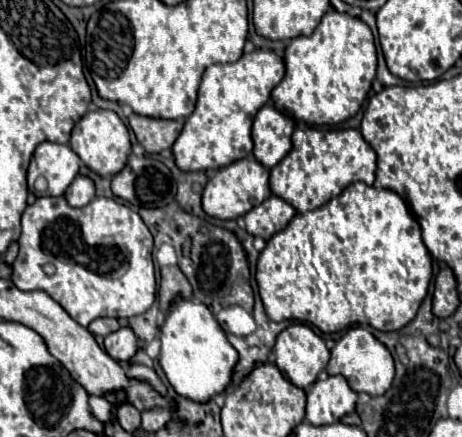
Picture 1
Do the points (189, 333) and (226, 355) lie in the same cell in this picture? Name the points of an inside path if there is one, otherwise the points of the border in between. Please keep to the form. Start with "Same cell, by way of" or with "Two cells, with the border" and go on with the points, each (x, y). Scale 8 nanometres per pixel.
Same cell, by way of (213, 339)

